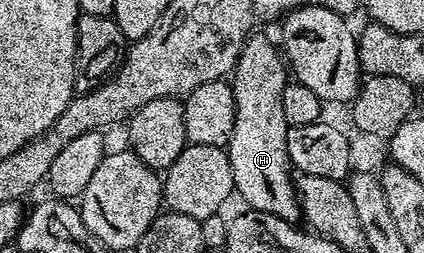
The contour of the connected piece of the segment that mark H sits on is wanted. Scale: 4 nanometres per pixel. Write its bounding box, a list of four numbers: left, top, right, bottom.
[225,33,301,221]

